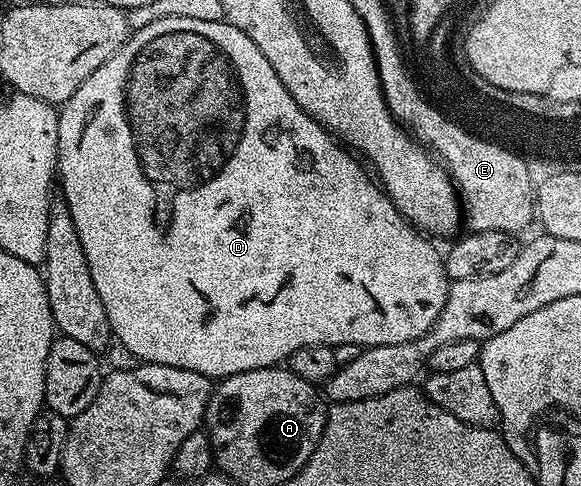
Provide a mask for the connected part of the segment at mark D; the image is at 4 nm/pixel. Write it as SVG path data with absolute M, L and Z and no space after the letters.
M162 17L162 21L154 21L145 27L135 28L129 34L128 40L116 50L114 57L98 65L98 69L94 69L94 73L90 73L90 77L86 77L86 81L78 85L78 89L59 108L59 112L58 187L59 190L60 187L64 190L61 191L62 198L70 209L70 217L74 217L74 229L78 229L82 250L86 252L86 265L90 265L90 277L94 277L94 289L98 289L98 297L102 297L102 305L106 308L106 317L112 326L115 342L117 344L120 342L136 358L133 360L140 363L157 363L178 369L190 369L194 373L202 373L207 379L219 381L231 375L246 373L250 369L283 364L295 351L306 345L326 345L331 348L338 345L358 345L363 349L414 341L421 339L432 328L434 321L438 321L438 313L442 313L442 305L446 305L448 300L450 280L444 268L441 252L436 252L436 247L432 244L435 242L427 234L413 227L400 214L400 210L389 199L381 184L371 174L368 176L360 168L359 163L352 157L351 150L341 146L330 134L328 128L322 126L317 119L312 119L300 108L298 101L290 97L286 85L282 85L278 73L274 73L274 65L266 61L266 53L262 53L262 49L258 49L258 45L254 45L254 41L250 41L250 37L246 37L246 33L234 24L227 21L194 21L194 17Z

